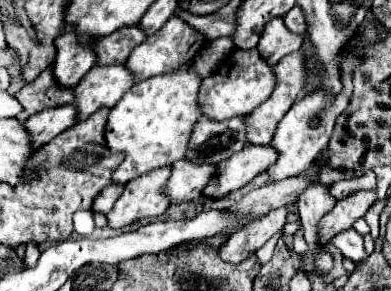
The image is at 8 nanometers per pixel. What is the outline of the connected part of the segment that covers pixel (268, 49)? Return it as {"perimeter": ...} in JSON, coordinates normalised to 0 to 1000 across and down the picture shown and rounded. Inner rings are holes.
{"perimeter":[[[708,58],[708,65],[693,65],[683,86],[678,86],[678,107],[662,134],[662,182],[678,189],[678,203],[703,223],[714,203],[724,203],[729,189],[749,182],[749,175],[765,175],[770,155],[775,155],[780,127],[775,120],[749,120],[729,79],[724,79],[724,58]]]}

